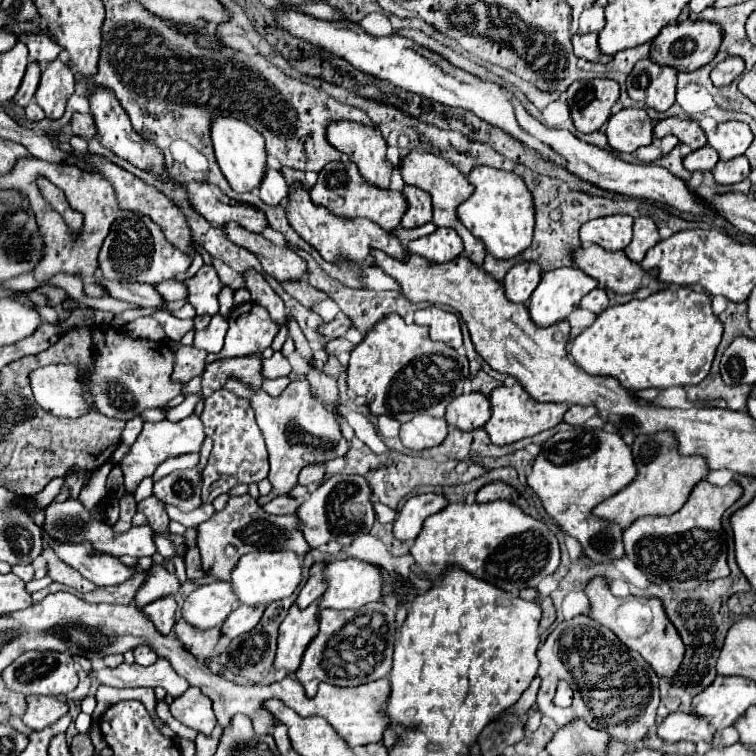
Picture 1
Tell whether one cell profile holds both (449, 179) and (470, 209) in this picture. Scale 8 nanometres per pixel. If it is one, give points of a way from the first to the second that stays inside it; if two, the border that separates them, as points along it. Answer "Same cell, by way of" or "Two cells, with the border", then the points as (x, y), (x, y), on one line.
Two cells, with the border (467, 176), (468, 181), (474, 186), (474, 190), (466, 201), (458, 205), (456, 215), (462, 222), (462, 225), (467, 227), (475, 237)

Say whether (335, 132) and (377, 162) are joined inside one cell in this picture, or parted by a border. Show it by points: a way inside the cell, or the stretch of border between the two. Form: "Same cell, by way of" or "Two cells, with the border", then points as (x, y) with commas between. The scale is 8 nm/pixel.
Same cell, by way of (365, 154), (375, 164)

